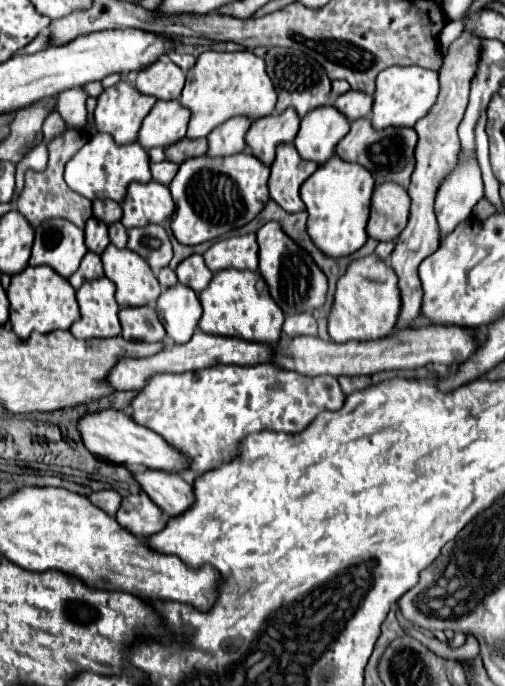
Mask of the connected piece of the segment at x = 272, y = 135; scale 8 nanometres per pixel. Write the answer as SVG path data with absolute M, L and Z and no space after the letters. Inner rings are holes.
M293 108L281 114L269 114L255 120L247 132L247 146L253 156L271 166L275 160L275 148L283 142L293 142L299 132L299 116Z

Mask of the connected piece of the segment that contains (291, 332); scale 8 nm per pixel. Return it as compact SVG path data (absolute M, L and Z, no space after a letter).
M307 312L293 314L293 316L285 318L283 332L285 332L289 338L295 338L295 336L317 336L317 322L315 322L315 318L313 318L311 314L307 314Z

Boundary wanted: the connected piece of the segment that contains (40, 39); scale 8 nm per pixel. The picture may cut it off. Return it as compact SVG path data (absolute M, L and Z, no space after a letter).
M48 28L43 30L31 43L21 49L20 54L33 54L37 51L43 50L49 45Z

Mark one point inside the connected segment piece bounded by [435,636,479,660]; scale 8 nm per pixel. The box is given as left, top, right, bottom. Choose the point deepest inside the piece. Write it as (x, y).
(469, 649)

